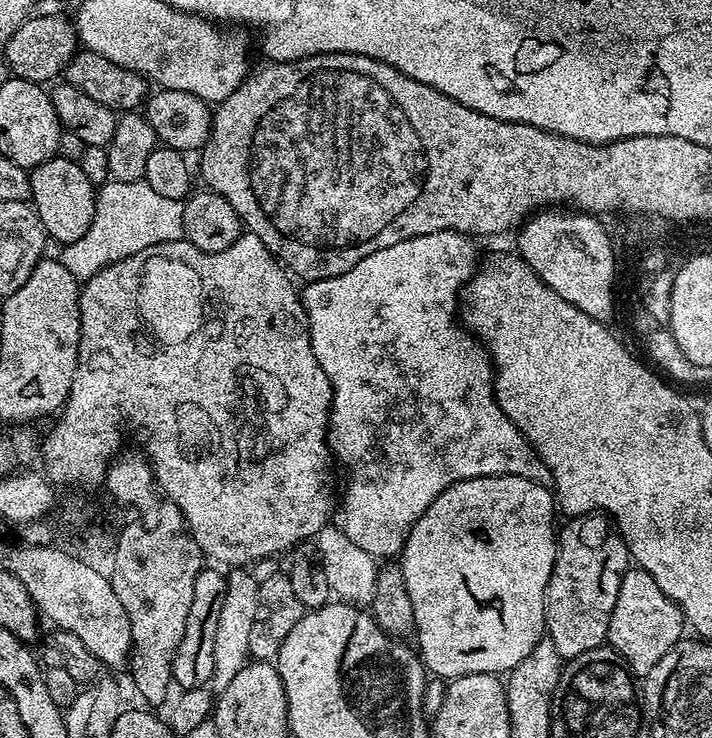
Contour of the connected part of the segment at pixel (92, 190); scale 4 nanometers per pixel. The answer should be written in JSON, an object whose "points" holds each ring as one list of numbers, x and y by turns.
{"points":[[57,154,31,169,30,175,32,178,30,203,35,208,45,233,51,239,53,236,60,246,82,238,82,234,90,230,90,222,94,222,97,189,90,182,90,178,82,174,79,163]]}

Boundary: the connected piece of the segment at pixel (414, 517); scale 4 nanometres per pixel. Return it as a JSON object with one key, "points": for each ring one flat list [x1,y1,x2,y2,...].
{"points":[[460,232,422,234,406,242,394,242,394,246,386,246,386,250,378,250,362,258,354,267,346,270,346,274,338,274,325,280,313,280,305,287,308,289,303,289,302,292,304,312,312,324,312,340,316,340,316,356,320,356,320,364,328,368,328,376,332,376,332,384,336,384,336,412,328,418,332,444,336,444,340,460,344,460,344,464,348,464,348,472,352,472,352,492,347,492,342,497,342,527,346,538,350,538,354,546,362,546,366,554,377,558,399,557,414,522,418,522,418,518,426,514,430,502,434,502,434,498,438,498,438,494,442,494,442,490,446,490,454,482,483,476,517,476,537,480,545,486,552,482,552,471,544,465,542,458,538,458,518,426,514,426,514,422,510,422,510,418,506,418,506,414,498,406,494,395,492,357,488,355,487,348,481,345,473,333,458,323,458,297,478,267,476,248,472,244,475,244,473,237,463,236]]}

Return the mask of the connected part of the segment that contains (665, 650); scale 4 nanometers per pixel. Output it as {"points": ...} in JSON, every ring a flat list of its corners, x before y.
{"points":[[639,566,629,567,618,590,618,602,614,602,614,614,610,614,607,643,628,665,633,677,643,678,670,654,672,647,685,635,686,621,682,610,666,594,662,594,658,582,650,578]]}

